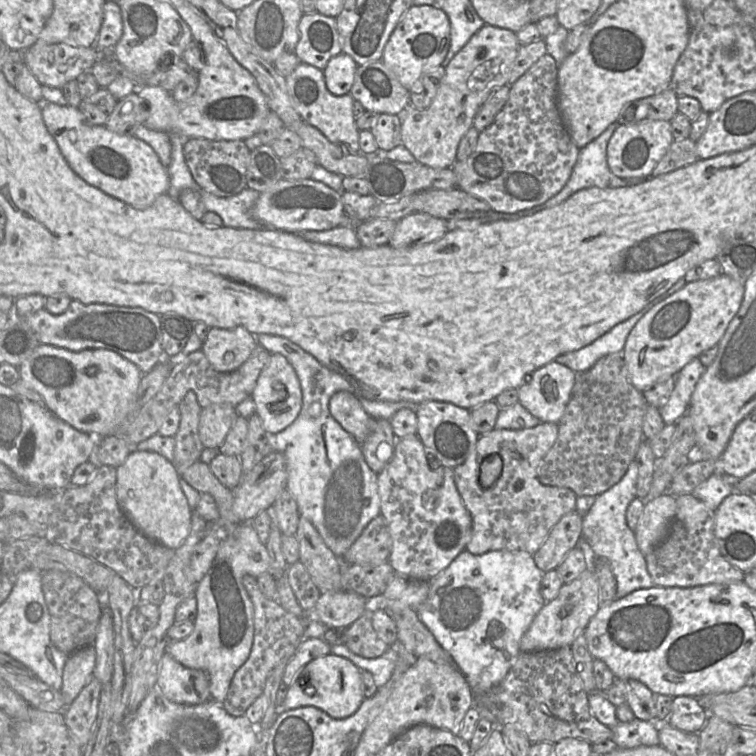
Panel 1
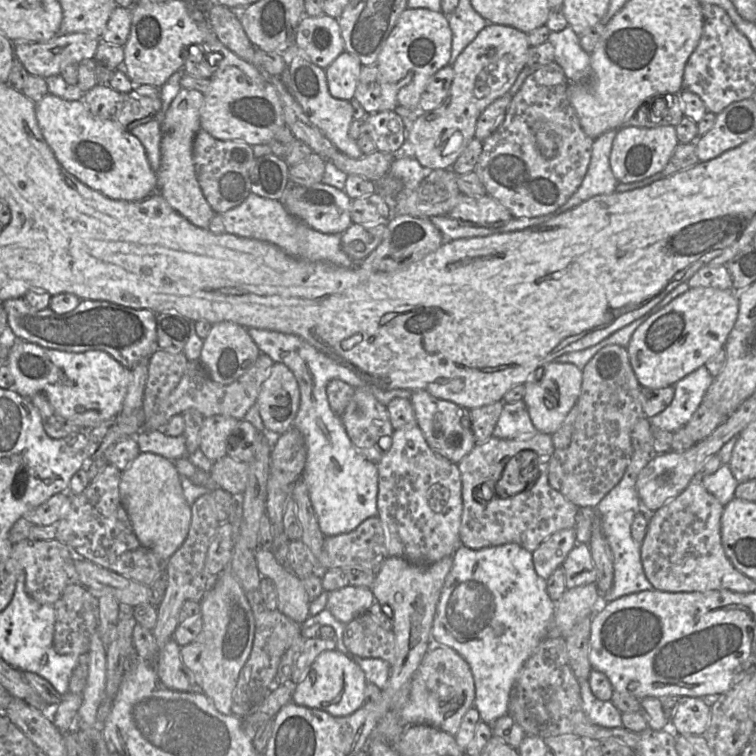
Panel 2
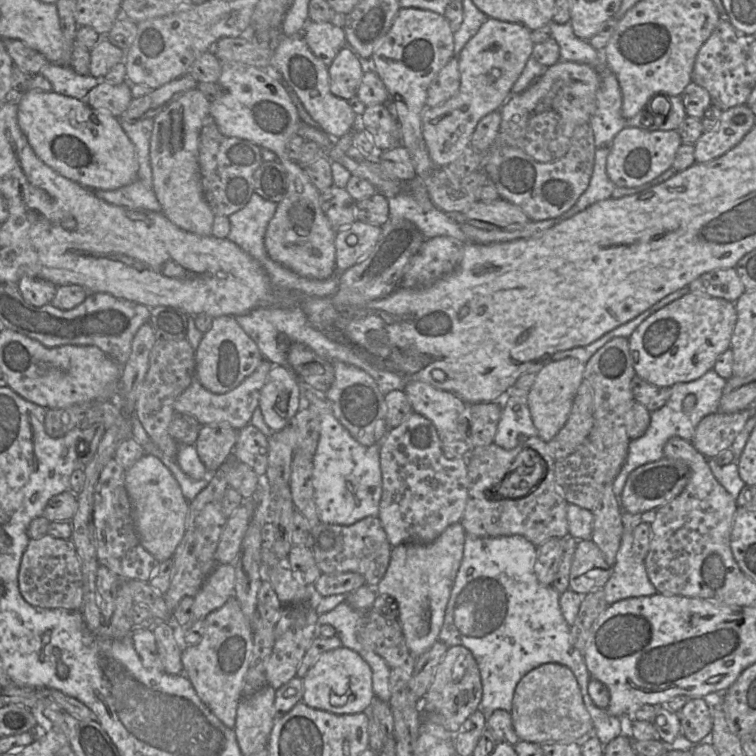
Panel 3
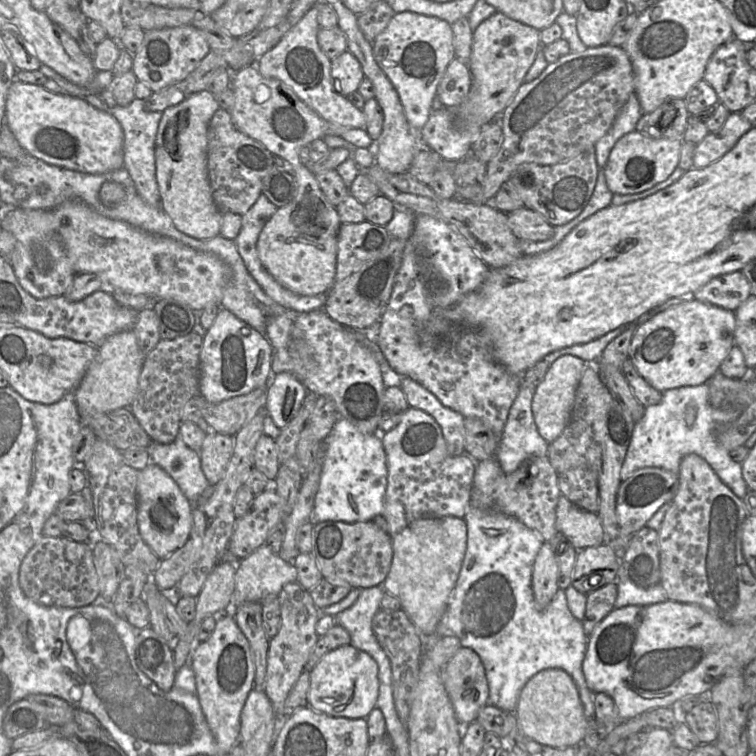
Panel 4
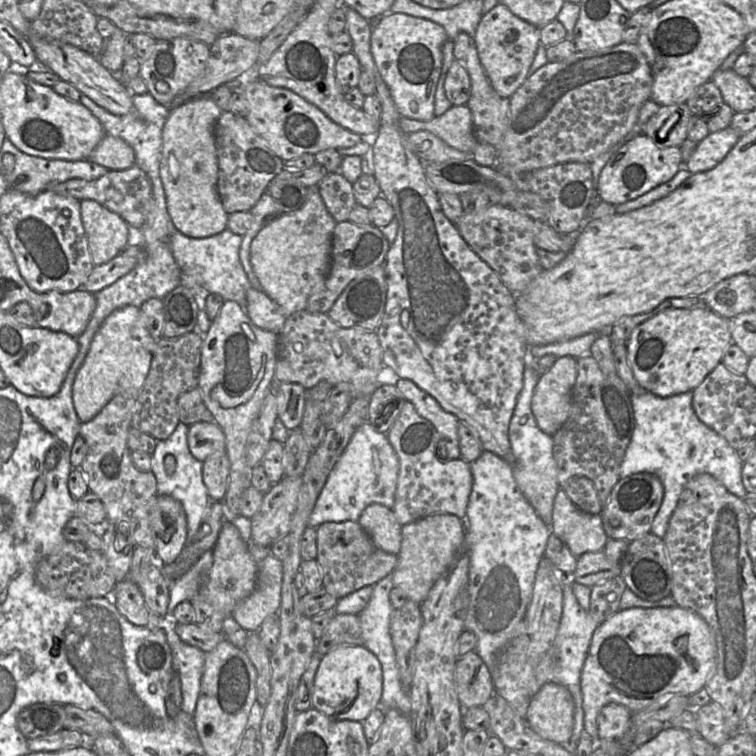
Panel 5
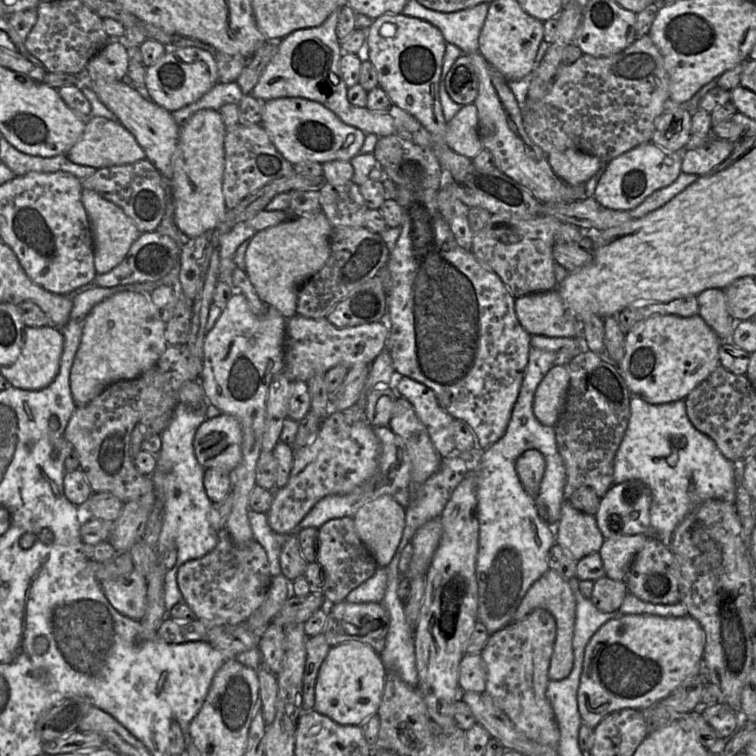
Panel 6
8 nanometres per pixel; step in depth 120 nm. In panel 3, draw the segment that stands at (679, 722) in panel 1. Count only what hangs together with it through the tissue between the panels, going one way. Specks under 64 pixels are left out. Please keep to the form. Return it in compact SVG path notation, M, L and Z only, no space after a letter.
M691 697L690 700L676 712L680 719L682 734L694 744L707 741L713 724L710 706L703 697Z

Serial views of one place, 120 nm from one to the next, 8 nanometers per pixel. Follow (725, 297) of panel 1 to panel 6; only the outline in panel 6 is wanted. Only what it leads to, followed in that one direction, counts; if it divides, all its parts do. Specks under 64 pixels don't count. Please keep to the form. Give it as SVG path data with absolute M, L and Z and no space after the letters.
M654 315L637 323L626 334L625 354L616 365L631 394L650 404L666 404L686 397L720 365L719 348L722 341L715 331L699 315L680 317L677 315Z

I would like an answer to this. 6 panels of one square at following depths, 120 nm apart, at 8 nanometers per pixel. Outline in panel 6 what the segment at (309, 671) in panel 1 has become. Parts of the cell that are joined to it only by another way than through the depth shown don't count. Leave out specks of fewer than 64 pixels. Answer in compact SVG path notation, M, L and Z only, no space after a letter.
M345 642L330 648L318 672L315 685L314 710L340 725L361 726L369 717L377 714L385 688L387 670L369 645L361 642Z

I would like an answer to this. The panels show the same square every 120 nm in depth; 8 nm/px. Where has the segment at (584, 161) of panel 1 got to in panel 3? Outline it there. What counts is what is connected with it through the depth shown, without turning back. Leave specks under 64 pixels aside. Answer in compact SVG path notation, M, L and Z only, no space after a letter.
M610 147L596 148L589 185L576 203L568 211L561 214L561 221L574 216L598 201L611 198L612 192L617 186L607 175L606 163L609 152Z

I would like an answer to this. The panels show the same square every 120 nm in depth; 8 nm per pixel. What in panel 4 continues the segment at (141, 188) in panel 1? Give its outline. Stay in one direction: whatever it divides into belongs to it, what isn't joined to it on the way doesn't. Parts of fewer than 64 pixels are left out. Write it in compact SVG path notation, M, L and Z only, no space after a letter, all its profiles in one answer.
M15 79L6 97L5 123L29 155L48 164L86 174L103 174L124 166L120 123L82 97L56 94L41 85Z

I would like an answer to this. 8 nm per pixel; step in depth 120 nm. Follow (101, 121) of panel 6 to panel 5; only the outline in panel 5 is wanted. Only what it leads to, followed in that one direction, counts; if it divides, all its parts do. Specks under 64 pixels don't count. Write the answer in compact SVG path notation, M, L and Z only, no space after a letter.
M106 134L89 155L90 162L109 170L126 170L135 165L135 152L123 139Z

